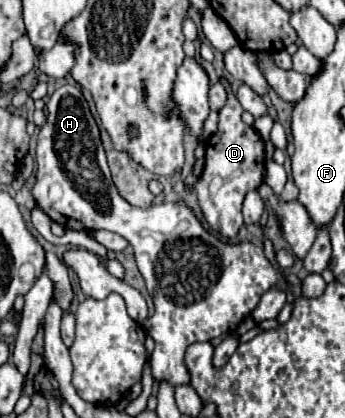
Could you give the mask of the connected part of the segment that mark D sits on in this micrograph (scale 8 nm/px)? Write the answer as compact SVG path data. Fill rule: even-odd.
M227 90L227 102L219 110L219 130L205 142L205 166L197 182L197 198L207 226L225 238L235 238L243 226L243 196L263 184L265 144L253 126L243 124L243 108L233 90Z

